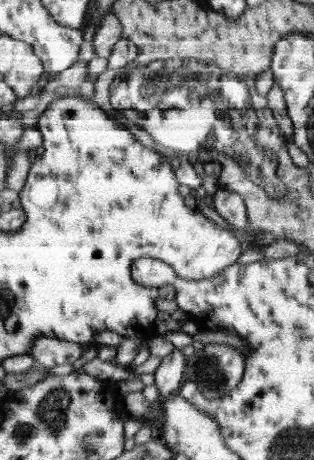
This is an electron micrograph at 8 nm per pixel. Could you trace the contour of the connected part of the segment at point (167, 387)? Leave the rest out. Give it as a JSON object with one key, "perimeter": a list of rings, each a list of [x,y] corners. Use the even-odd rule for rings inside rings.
{"perimeter":[[[180,350],[168,354],[156,371],[155,382],[160,389],[162,397],[178,392],[186,381],[187,357]]]}

